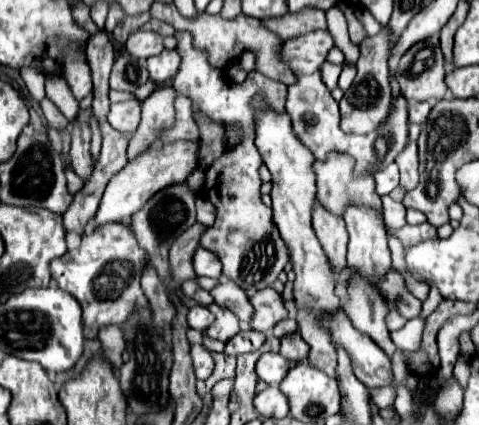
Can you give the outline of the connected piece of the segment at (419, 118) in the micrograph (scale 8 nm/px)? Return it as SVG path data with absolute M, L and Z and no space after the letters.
M414 102L414 104L410 106L410 122L418 122L418 124L422 124L422 122L426 120L430 108L432 108L430 102Z

